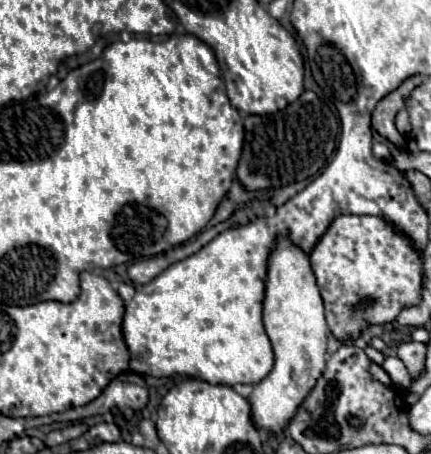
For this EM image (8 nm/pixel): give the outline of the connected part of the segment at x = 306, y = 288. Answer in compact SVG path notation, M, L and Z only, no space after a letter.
M288 240L276 244L268 260L264 328L274 348L274 368L264 380L254 384L248 402L252 406L254 426L258 430L266 428L274 436L278 436L288 428L298 406L322 376L328 336L324 306L314 282L314 272L310 270L308 256Z

